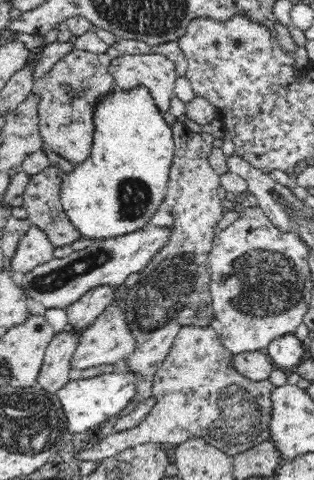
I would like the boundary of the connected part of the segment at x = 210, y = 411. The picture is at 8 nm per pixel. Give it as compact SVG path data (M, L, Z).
M193 325L183 327L177 337L175 337L171 352L163 361L159 370L151 377L153 409L145 415L143 419L131 429L117 433L106 432L87 451L79 451L75 455L77 461L100 462L108 457L113 457L121 453L124 449L129 449L134 445L144 443L158 443L162 445L181 445L188 439L202 439L205 443L216 447L228 456L233 457L271 440L269 422L272 419L273 401L272 391L276 388L269 380L252 381L244 377L237 369L234 369L234 354L225 348L221 335L217 330L209 328L199 328Z

